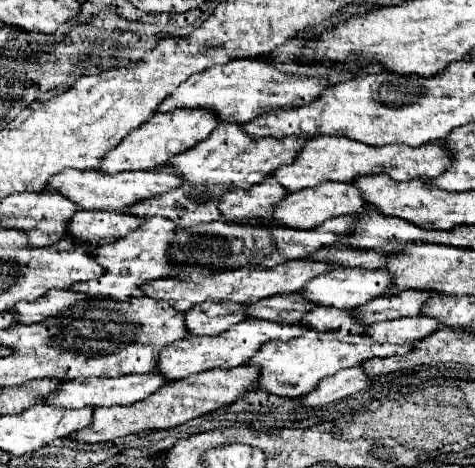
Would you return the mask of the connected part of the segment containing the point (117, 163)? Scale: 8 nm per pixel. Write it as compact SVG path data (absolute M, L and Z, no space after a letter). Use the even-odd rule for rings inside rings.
M175 109L169 113L157 113L145 125L129 133L113 151L109 151L103 159L101 171L103 173L119 173L119 171L147 171L169 163L175 155L195 147L197 143L205 141L211 131L217 127L217 113L209 109Z

